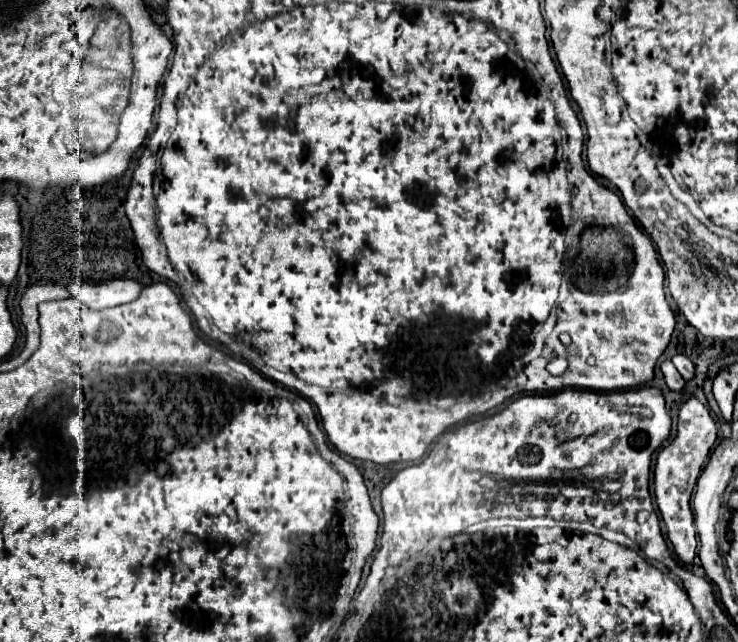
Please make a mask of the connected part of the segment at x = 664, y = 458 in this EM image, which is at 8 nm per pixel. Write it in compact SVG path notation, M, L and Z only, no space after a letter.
M690 396L680 406L676 438L672 438L664 448L660 448L658 458L656 458L656 466L654 466L656 504L664 518L664 524L668 530L666 536L674 546L674 554L684 564L692 564L692 560L696 556L696 524L694 524L694 514L690 508L692 490L696 486L700 468L704 466L716 438L718 438L718 428L716 428L716 422L712 418L708 406L702 404L696 396Z

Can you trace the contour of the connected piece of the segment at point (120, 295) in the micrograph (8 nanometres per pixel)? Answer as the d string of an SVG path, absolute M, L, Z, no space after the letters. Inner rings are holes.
M118 278L112 282L78 282L70 286L70 292L74 298L78 298L82 304L86 304L88 308L94 310L104 310L104 308L112 308L112 306L120 306L126 302L132 302L140 296L142 292L142 284L136 280L128 280L128 278ZM88 288L96 288L98 294L94 294L94 290Z

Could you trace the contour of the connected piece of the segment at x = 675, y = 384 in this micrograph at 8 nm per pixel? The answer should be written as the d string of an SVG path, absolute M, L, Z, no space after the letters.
M664 360L660 368L662 368L662 372L664 372L664 378L666 378L666 384L668 384L668 388L670 388L670 390L676 390L676 392L680 392L680 390L684 388L686 380L684 380L684 378L680 376L680 372L674 368L672 360Z

